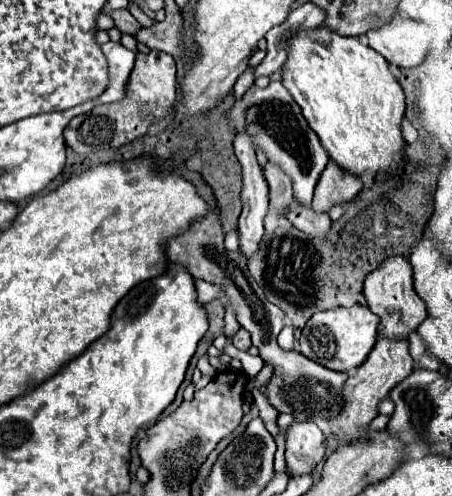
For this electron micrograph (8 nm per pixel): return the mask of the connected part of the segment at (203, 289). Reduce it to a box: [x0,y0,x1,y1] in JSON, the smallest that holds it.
[197,279,221,303]

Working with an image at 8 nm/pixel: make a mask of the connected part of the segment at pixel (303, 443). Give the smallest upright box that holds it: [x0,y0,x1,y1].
[285,423,325,477]

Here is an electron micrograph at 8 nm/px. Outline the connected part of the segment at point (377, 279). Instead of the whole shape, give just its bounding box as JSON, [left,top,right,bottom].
[363,255,427,339]

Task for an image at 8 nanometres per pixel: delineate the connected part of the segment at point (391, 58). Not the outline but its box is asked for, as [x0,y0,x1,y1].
[367,13,429,67]

